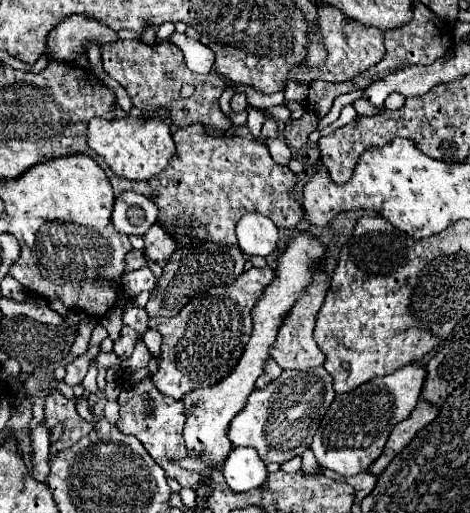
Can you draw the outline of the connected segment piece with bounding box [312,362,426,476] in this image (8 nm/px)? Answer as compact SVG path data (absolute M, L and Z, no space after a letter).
M414 362L406 364L398 372L392 372L390 376L372 378L370 382L354 388L350 394L336 396L312 442L312 452L318 464L334 470L340 476L356 476L368 470L370 464L382 454L392 428L408 418L414 410L424 380L424 366Z

